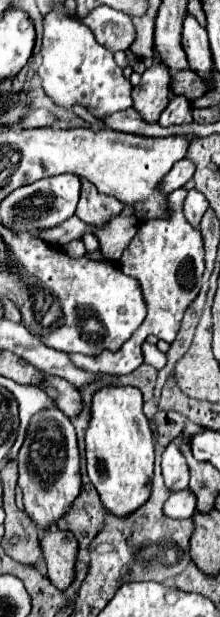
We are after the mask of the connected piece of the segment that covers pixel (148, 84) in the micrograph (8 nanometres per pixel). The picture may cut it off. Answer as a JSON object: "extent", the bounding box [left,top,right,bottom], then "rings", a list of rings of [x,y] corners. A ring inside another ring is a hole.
{"extent":[132,62,170,122],"rings":[[[156,62],[142,74],[142,80],[132,90],[132,108],[142,114],[144,122],[158,122],[158,114],[168,106],[170,70]]]}

